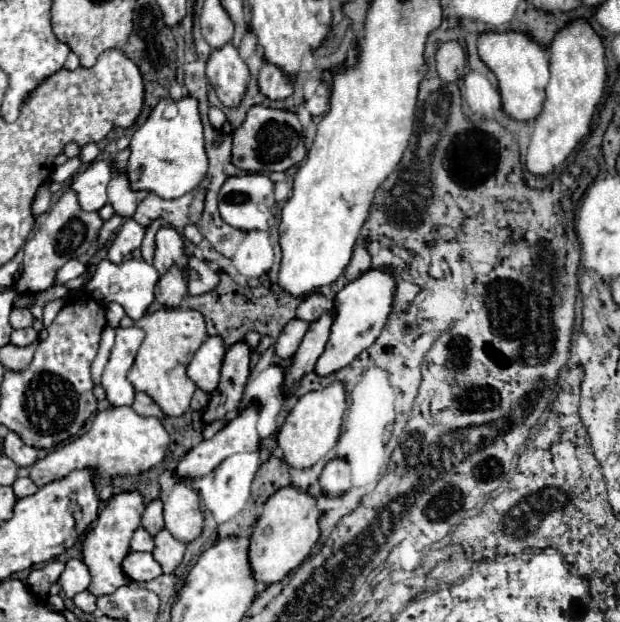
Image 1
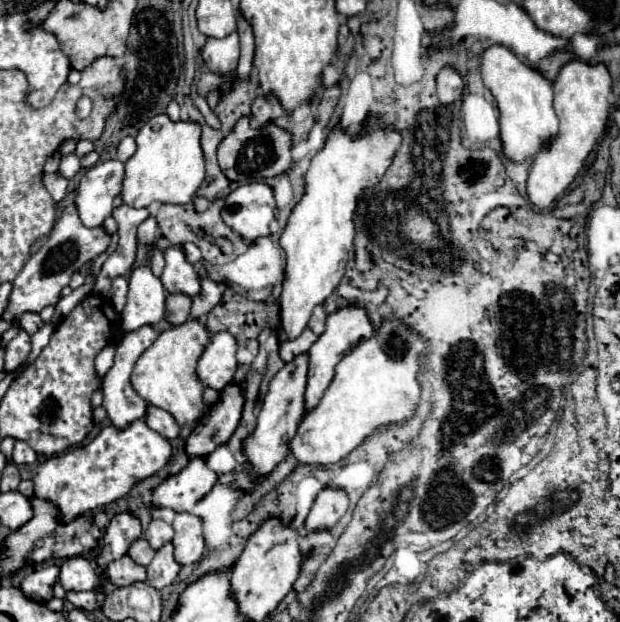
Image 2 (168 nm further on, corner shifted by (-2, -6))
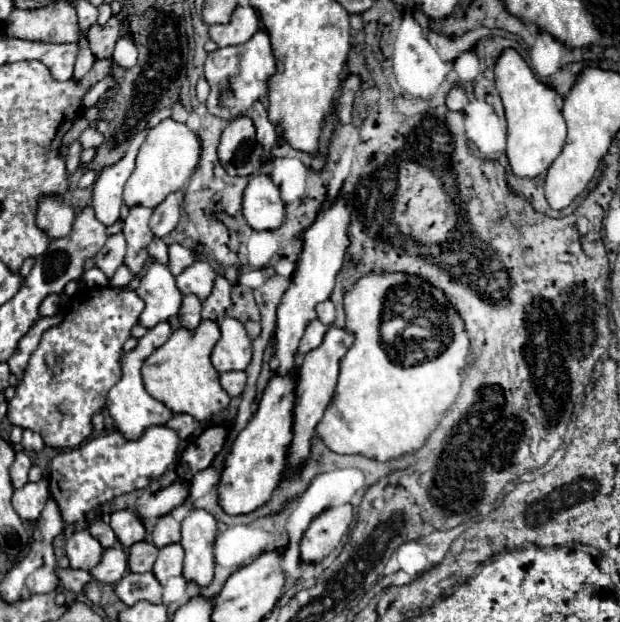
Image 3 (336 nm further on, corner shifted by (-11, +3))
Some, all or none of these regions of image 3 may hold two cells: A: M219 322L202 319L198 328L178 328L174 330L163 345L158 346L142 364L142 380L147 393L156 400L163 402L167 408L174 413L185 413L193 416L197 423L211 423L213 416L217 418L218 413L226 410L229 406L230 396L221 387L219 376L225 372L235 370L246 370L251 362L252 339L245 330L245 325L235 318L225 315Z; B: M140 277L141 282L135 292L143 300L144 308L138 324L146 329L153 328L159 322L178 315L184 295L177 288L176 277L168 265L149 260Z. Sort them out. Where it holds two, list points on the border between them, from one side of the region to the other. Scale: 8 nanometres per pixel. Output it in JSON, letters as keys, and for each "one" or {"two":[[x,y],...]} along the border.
{"A":{"two":[[218,324],[220,335],[210,352],[209,358],[219,375]]},"B":"one"}

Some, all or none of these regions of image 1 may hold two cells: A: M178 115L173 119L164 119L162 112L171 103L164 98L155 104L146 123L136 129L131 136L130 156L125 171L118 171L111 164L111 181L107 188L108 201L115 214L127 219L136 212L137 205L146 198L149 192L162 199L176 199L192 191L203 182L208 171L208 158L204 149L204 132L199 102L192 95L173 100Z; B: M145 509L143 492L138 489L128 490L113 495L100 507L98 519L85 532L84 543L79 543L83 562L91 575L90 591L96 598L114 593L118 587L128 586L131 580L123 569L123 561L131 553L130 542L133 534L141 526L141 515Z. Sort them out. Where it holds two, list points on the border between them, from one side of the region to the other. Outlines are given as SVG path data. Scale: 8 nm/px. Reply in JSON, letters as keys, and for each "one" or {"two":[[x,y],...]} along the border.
{"A":{"two":[[125,170],[129,184],[134,189],[145,189],[148,192]]},"B":"one"}

